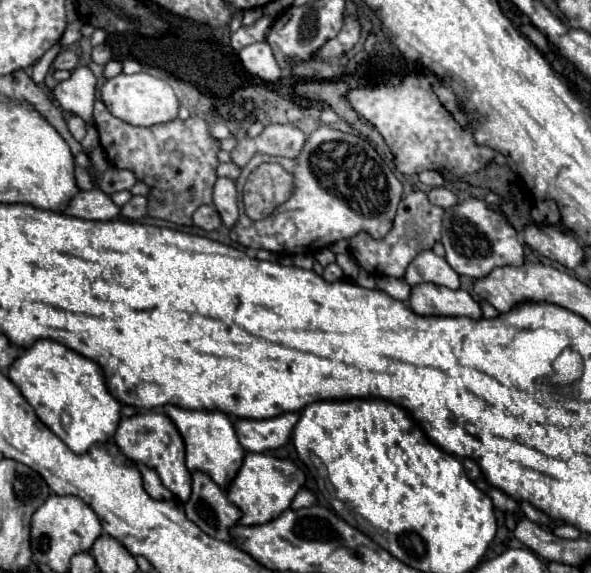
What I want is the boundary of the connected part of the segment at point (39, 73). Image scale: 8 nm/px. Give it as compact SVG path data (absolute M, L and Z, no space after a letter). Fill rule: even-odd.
M56 44L54 48L50 48L36 64L32 67L32 79L36 80L38 84L45 79L46 74L48 74L50 69L50 64L52 64L52 60L54 60L54 56L60 52L60 44Z

